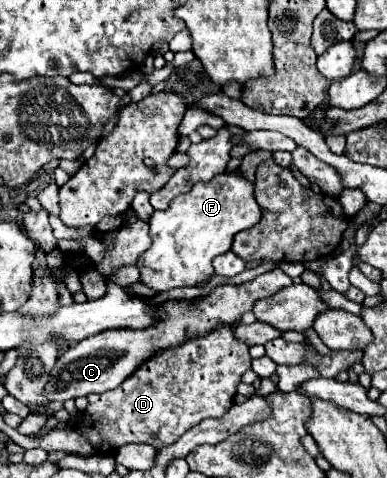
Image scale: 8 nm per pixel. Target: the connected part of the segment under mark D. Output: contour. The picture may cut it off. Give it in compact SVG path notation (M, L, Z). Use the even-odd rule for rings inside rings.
M220 325L206 337L158 353L116 389L88 395L90 403L76 429L90 439L98 453L110 453L110 449L126 443L146 443L154 449L172 445L190 427L228 411L234 403L236 385L250 363L248 347L234 337L232 327Z

